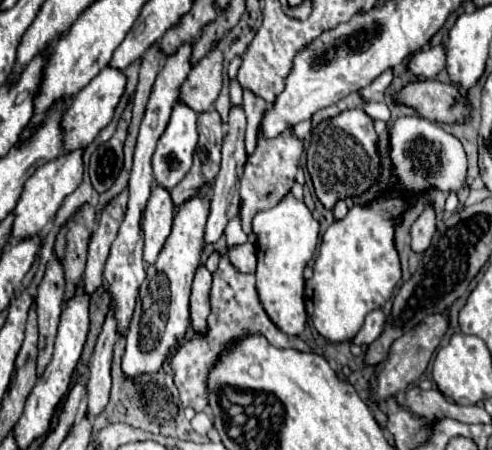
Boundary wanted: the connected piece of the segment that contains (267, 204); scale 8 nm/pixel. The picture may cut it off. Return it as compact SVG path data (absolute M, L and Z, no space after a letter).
M291 128L283 132L283 136L263 140L263 136L257 138L257 146L253 154L247 154L245 162L245 172L241 178L241 208L239 208L239 218L243 224L243 232L251 234L251 218L255 216L257 210L263 208L273 208L287 196L295 184L295 174L299 166L299 158L303 154L303 140L293 134Z

